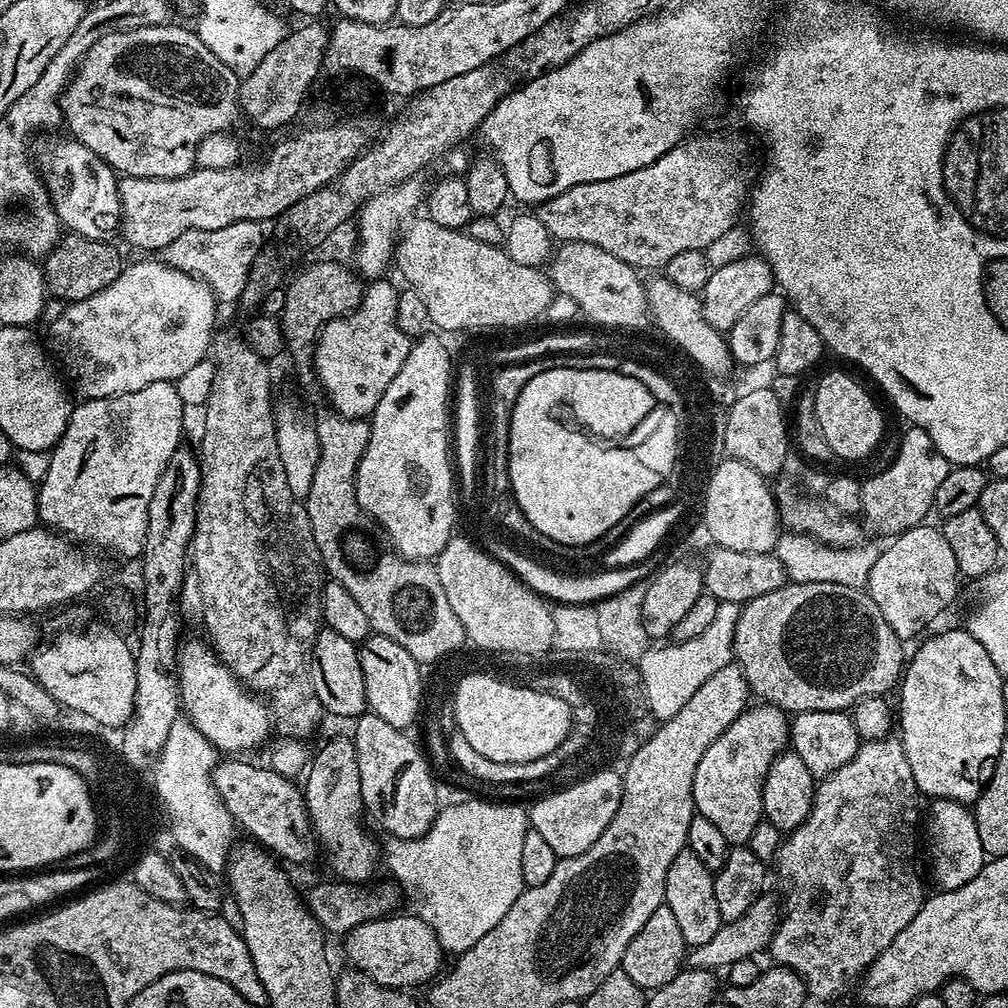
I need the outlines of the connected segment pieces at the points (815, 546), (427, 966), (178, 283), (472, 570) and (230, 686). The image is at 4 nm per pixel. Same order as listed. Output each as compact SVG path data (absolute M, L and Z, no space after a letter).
M791 530L781 533L776 543L774 554L782 562L785 577L791 582L834 582L835 585L848 586L851 589L865 589L868 584L870 570L879 556L879 547L852 545L849 548L834 548L820 543L807 533L797 533Z
M389 914L378 920L362 922L362 926L343 937L342 943L344 952L352 963L349 965L355 971L366 973L374 982L387 988L412 990L415 984L427 985L441 975L446 953L434 930L430 930L430 926L420 915L400 915Z
M140 258L137 264L121 267L118 278L98 294L85 300L73 300L61 316L52 320L48 328L47 347L58 361L71 387L84 400L97 400L130 394L150 386L150 382L180 382L209 355L214 333L217 331L218 301L212 289L200 279L172 268L160 258Z
M453 535L452 539L446 542L434 563L438 582L442 582L442 590L446 590L446 599L450 602L454 614L458 614L458 622L462 622L465 637L488 652L517 652L520 656L536 656L548 647L551 649L555 641L553 609L544 597L532 592L514 572L492 557L480 544L471 539L468 541L460 535Z
M192 640L180 649L178 679L183 711L220 754L248 754L244 752L266 743L268 731L273 731L274 721L267 703L241 684L238 677L220 661L215 648L205 641L204 644L200 640Z

